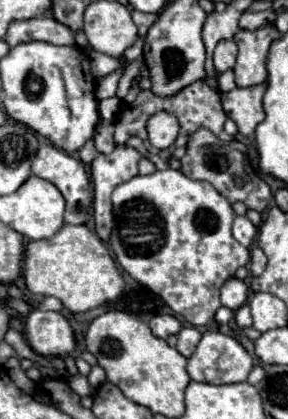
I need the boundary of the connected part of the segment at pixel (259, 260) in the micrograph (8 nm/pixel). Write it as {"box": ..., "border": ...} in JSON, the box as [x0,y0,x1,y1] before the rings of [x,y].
{"box":[251,247,267,277],"border":[[[257,247],[257,249],[253,249],[251,251],[251,275],[253,277],[259,277],[263,271],[265,271],[265,265],[267,265],[267,257],[265,257],[265,253]]]}

